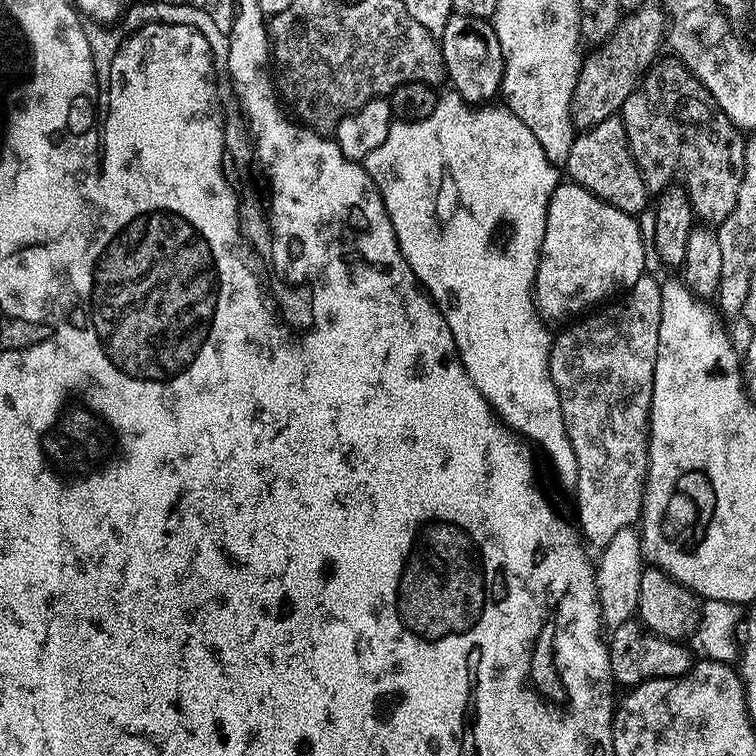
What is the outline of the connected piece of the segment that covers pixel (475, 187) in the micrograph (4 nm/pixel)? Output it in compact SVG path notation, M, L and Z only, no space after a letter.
M456 91L447 92L439 97L434 112L428 118L391 124L386 140L365 157L362 163L382 194L382 202L386 206L386 214L390 214L390 222L394 226L394 234L398 238L402 258L406 258L410 270L416 275L417 282L432 297L437 310L444 315L450 326L450 334L454 334L456 349L460 352L460 361L464 363L466 374L470 374L470 382L478 386L478 390L488 399L488 404L499 419L525 441L531 442L537 449L540 447L548 455L548 460L552 463L561 486L572 490L575 489L578 478L578 458L574 458L574 446L570 446L570 438L566 434L560 399L550 378L548 359L554 336L551 331L548 333L549 325L537 312L534 299L536 267L540 261L540 247L546 234L548 203L558 183L558 177L556 177L558 168L550 162L550 158L546 158L546 150L542 150L542 146L538 146L538 138L530 134L530 126L526 126L526 122L522 122L522 118L515 116L507 106L499 106L500 108L473 106L464 101Z

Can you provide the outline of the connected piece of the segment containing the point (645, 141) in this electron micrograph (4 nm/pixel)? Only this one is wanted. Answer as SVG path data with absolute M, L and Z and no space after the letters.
M657 59L644 74L636 91L626 98L618 115L624 123L630 154L649 193L660 194L677 184L687 192L697 221L718 226L728 217L738 202L738 188L742 186L746 140L741 129L720 109L710 90L702 86L700 79L682 61Z

